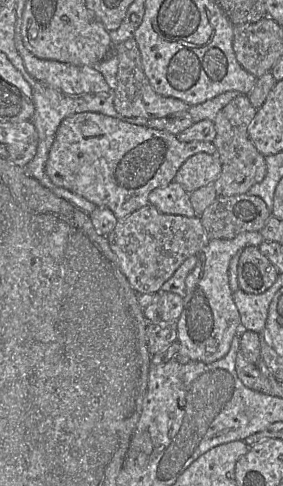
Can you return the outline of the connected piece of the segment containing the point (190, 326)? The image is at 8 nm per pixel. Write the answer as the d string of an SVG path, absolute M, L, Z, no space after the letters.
M245 232L232 239L212 239L198 255L195 268L185 280L184 308L176 322L180 349L175 359L179 362L213 363L227 355L233 338L242 329L240 313L229 284L229 263L237 252L248 246L258 247L263 241L260 232Z

